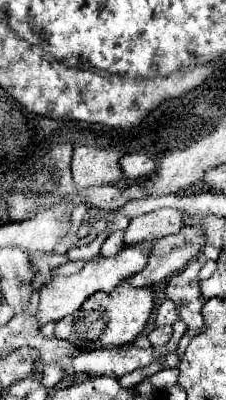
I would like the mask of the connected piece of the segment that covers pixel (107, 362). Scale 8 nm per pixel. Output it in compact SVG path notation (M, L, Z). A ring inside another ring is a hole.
M131 347L127 351L91 351L91 353L79 353L73 359L73 369L67 375L73 373L89 373L89 375L115 375L123 377L125 373L131 373L135 369L147 367L153 361L151 349L143 351L137 347Z

